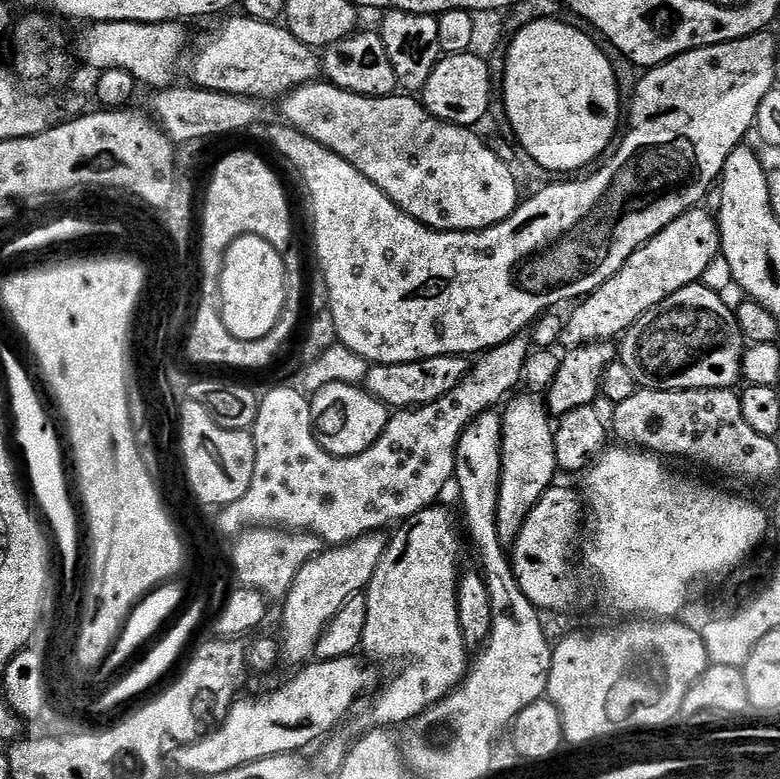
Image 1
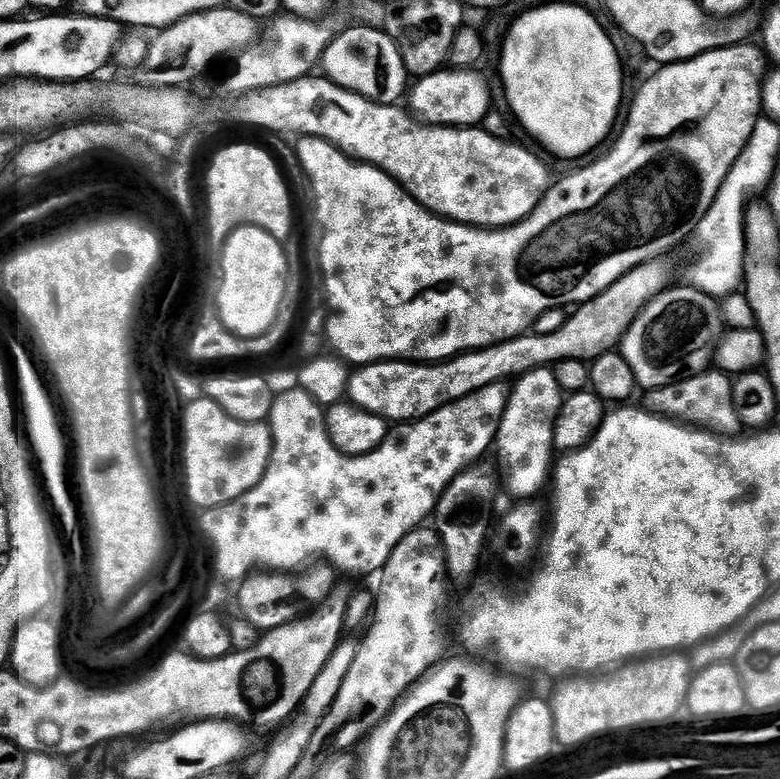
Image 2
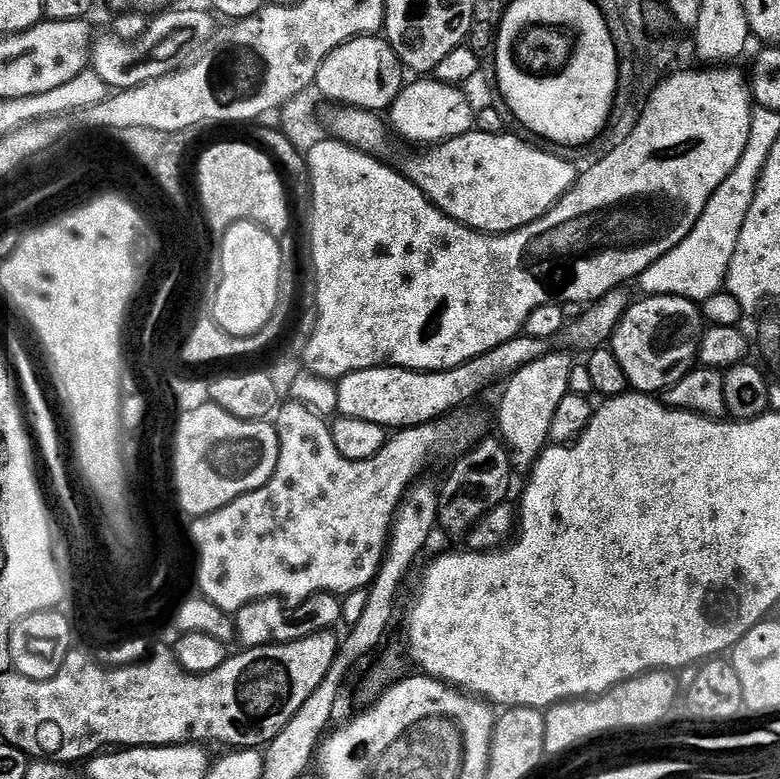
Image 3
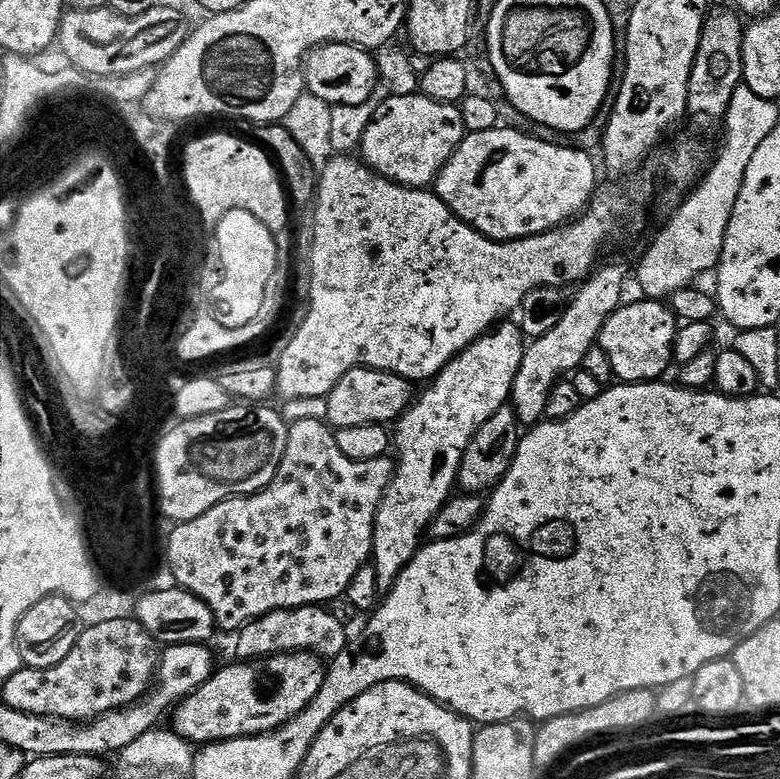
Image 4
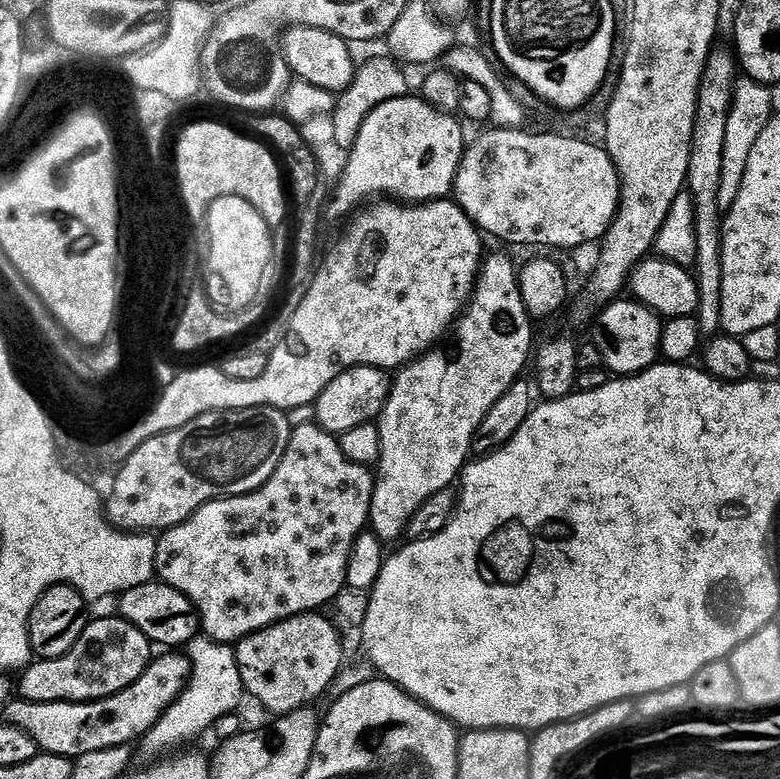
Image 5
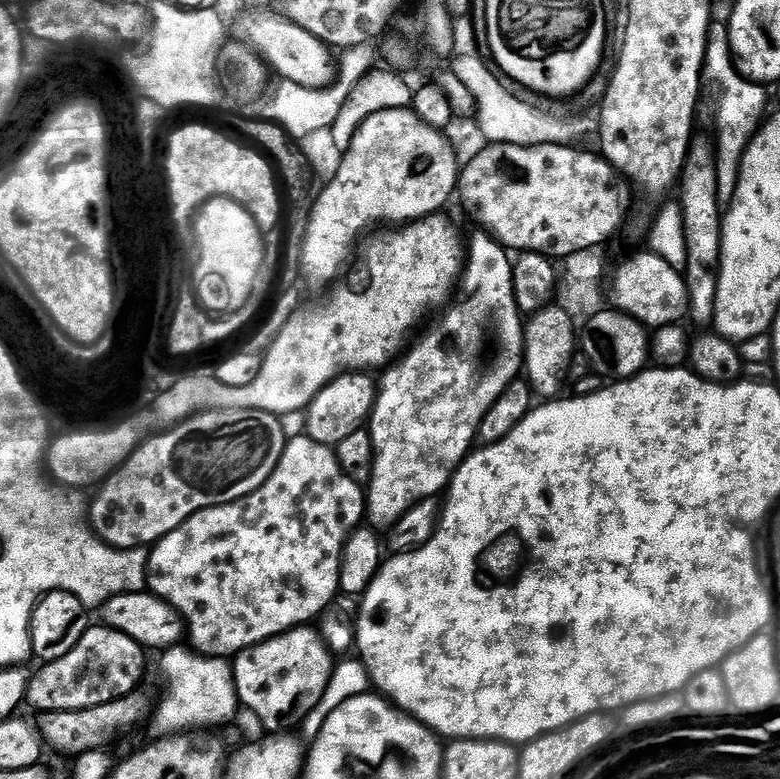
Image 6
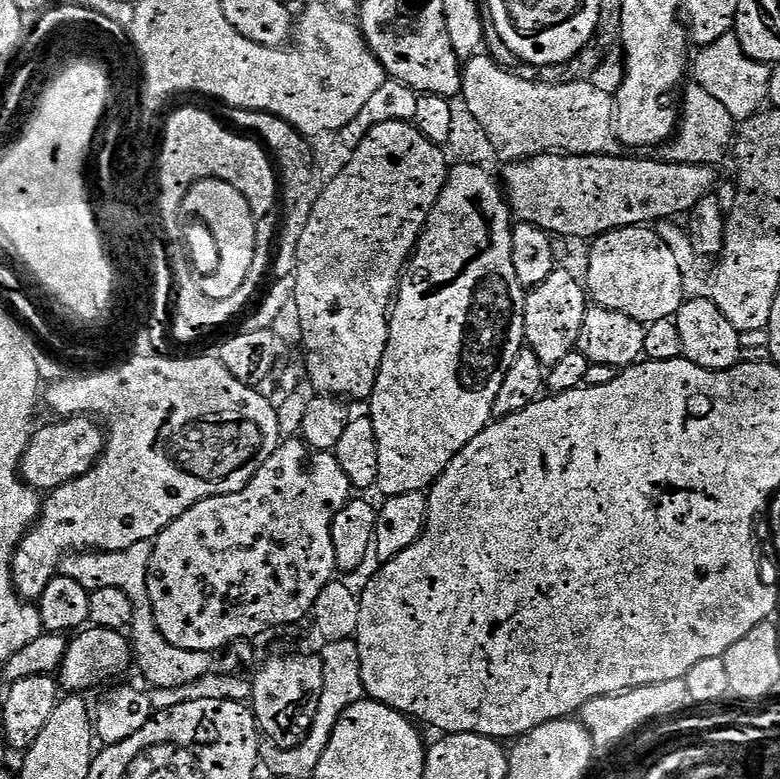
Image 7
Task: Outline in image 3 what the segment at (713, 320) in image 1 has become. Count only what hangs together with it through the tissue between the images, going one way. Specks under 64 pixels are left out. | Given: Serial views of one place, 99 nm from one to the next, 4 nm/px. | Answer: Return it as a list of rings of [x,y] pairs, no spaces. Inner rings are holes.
[[[644,296],[625,311],[620,325],[616,327],[610,341],[610,351],[616,356],[625,372],[627,383],[637,392],[662,394],[674,382],[682,382],[698,360],[700,337],[702,335],[702,315],[697,301],[681,296]]]

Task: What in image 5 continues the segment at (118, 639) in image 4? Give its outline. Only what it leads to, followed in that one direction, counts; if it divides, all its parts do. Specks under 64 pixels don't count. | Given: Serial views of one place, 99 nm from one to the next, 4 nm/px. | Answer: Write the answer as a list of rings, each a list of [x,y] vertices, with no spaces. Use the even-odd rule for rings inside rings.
[[[119,615],[92,620],[64,656],[53,660],[37,659],[19,673],[19,695],[35,704],[88,704],[91,700],[110,698],[142,678],[150,663],[148,648],[150,641],[146,634]]]

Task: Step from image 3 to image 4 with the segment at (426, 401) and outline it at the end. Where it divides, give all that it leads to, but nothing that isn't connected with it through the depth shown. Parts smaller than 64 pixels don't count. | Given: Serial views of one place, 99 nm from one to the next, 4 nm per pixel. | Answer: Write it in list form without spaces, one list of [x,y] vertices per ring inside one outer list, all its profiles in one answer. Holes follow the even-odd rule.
[[[352,368],[330,390],[326,397],[327,423],[333,429],[367,424],[391,425],[400,419],[414,399],[413,381],[402,378],[393,372],[383,372],[377,368]]]

